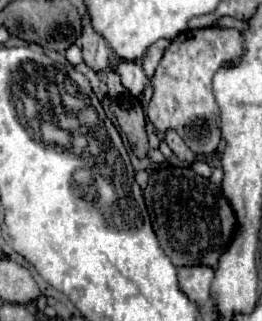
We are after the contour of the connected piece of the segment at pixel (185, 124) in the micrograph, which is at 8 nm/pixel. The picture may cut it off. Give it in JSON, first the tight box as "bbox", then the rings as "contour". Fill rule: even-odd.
{"bbox":[147,28,245,156],"contour":[[[203,28],[203,30],[185,30],[181,32],[171,46],[165,50],[155,76],[153,84],[153,98],[147,108],[149,120],[155,128],[161,130],[177,130],[177,134],[185,140],[185,144],[199,156],[213,156],[217,144],[221,140],[221,116],[219,106],[213,100],[211,80],[215,72],[229,60],[235,62],[245,54],[243,34],[235,28]]]}

